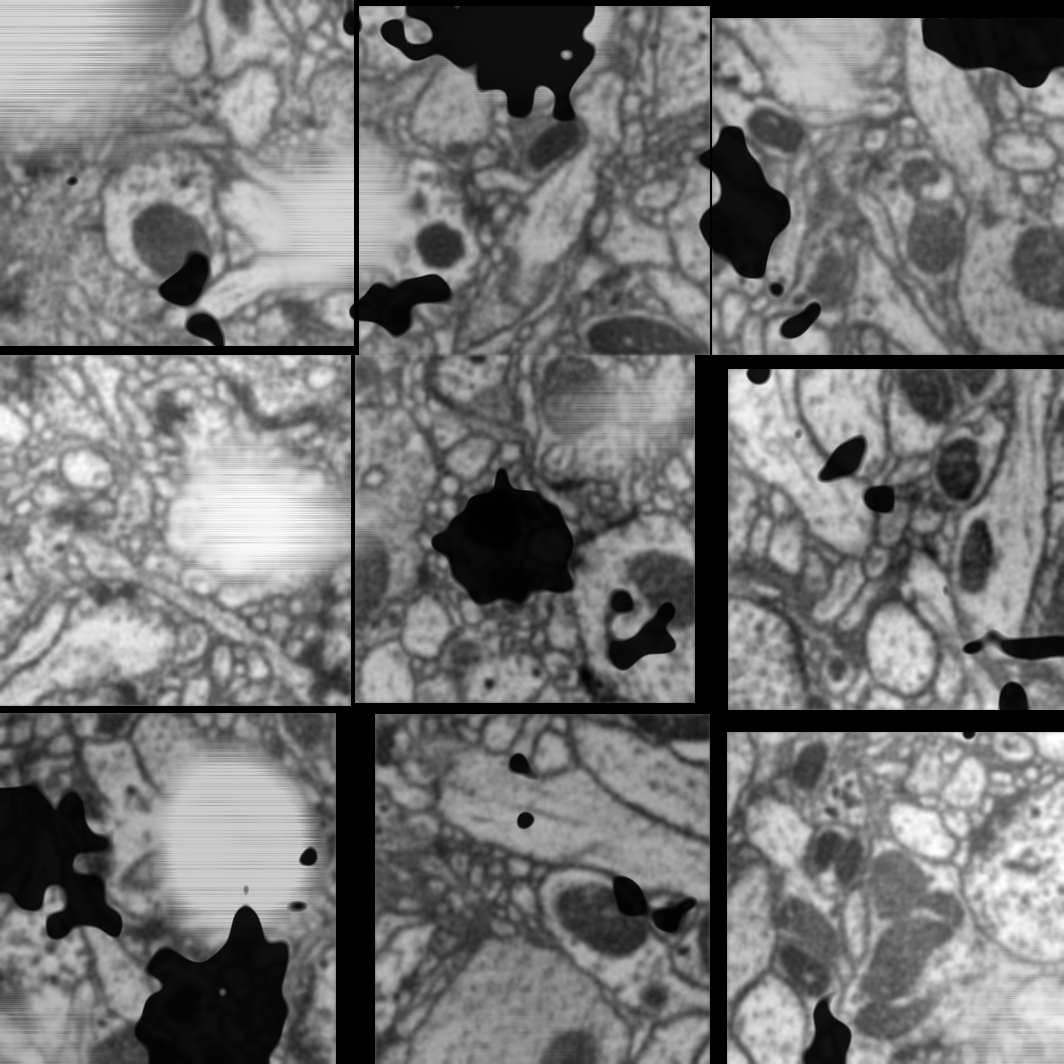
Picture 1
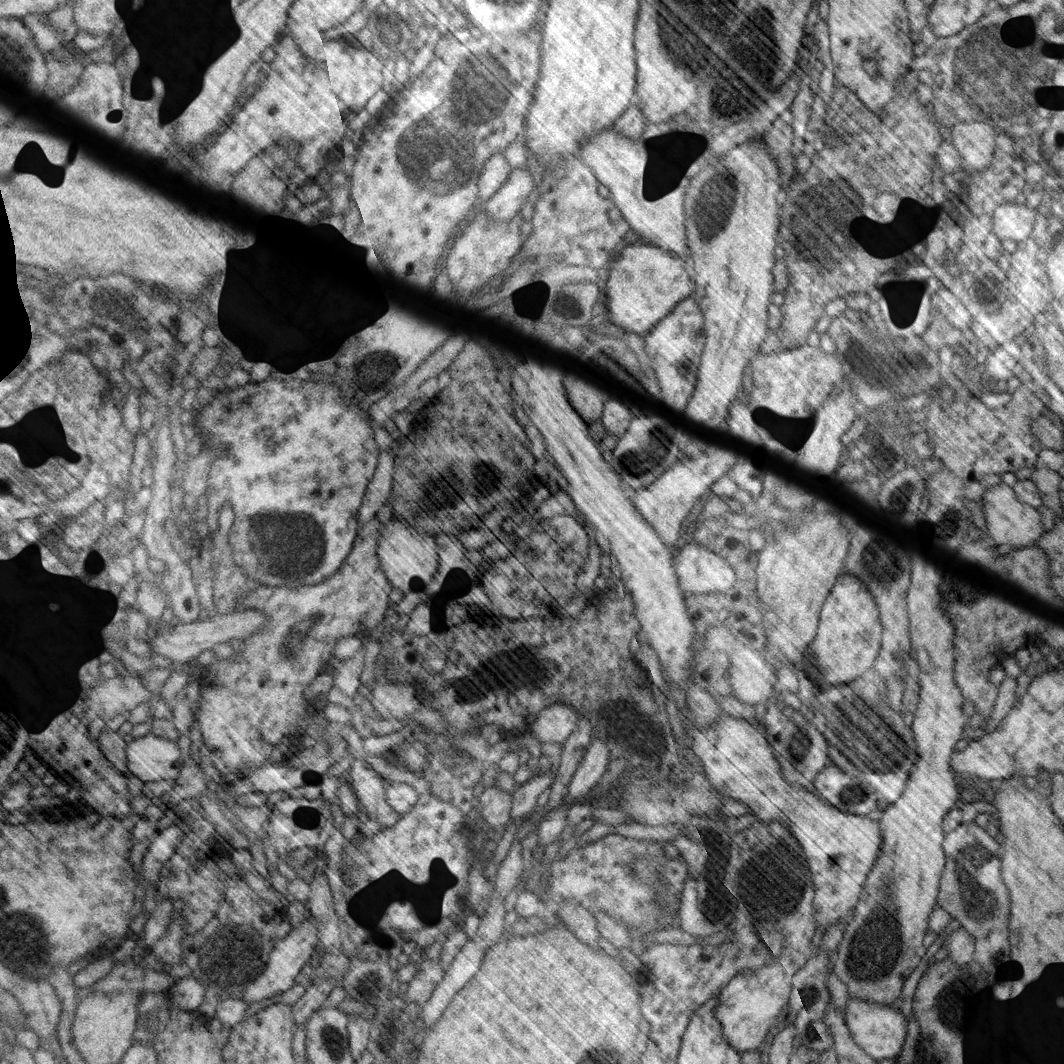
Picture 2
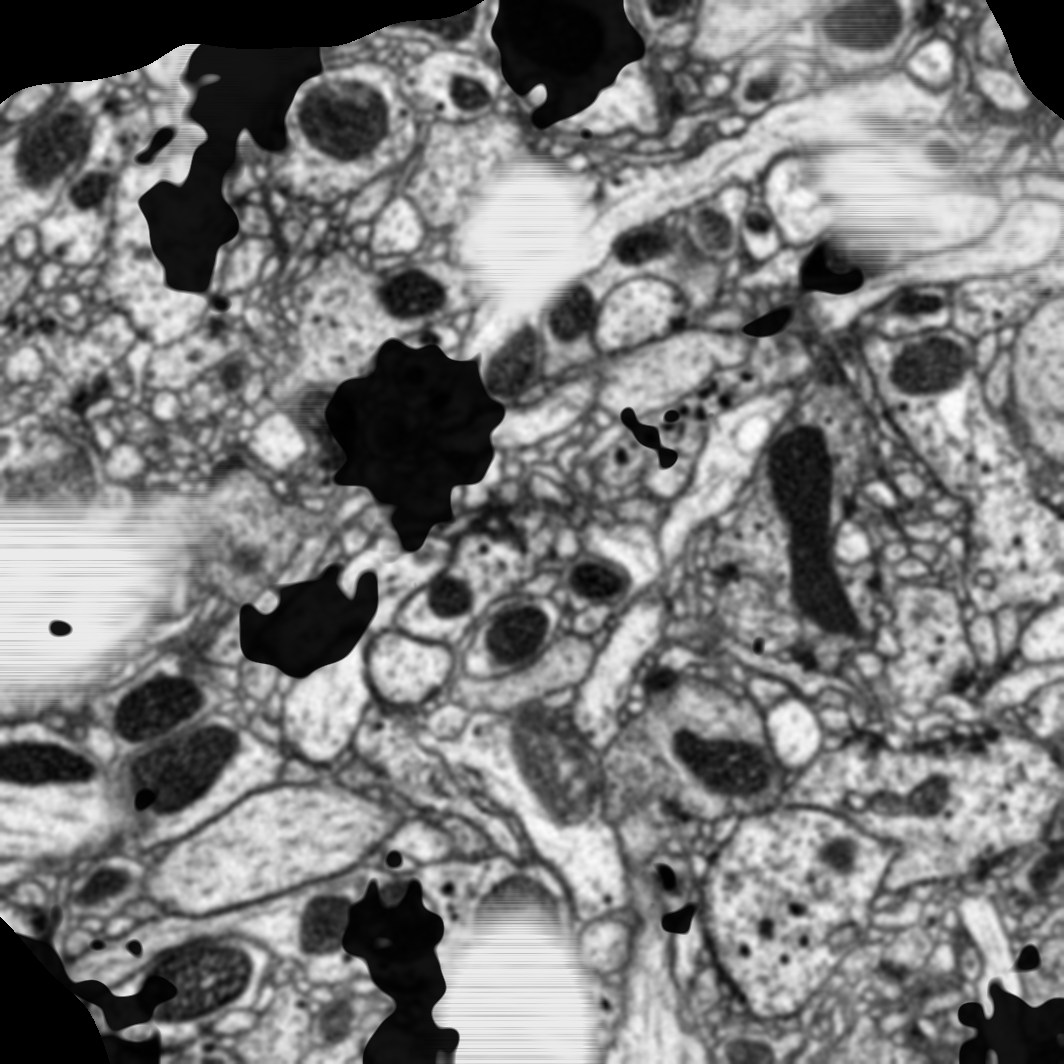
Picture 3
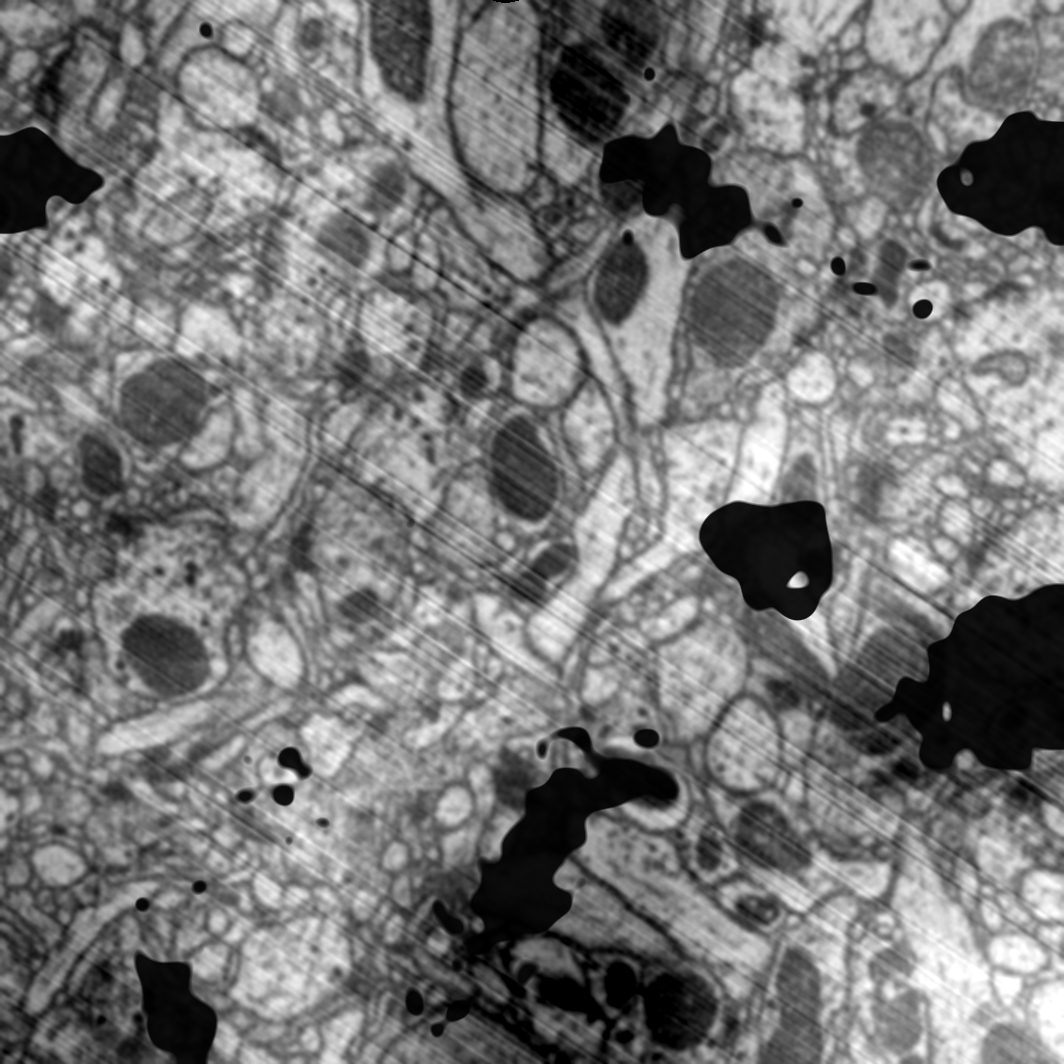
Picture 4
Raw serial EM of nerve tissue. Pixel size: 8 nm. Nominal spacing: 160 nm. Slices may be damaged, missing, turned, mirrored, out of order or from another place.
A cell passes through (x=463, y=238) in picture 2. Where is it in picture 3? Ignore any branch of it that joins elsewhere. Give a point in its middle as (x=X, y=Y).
(x=469, y=839)

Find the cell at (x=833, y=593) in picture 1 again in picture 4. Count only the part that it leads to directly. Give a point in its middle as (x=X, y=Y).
(x=458, y=327)

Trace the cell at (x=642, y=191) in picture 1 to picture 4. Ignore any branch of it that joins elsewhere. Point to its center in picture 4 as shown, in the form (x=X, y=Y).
(x=682, y=613)

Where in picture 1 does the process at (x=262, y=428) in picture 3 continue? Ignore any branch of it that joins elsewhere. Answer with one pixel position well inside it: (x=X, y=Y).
(x=426, y=629)

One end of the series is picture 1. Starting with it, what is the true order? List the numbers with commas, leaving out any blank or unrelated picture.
1, 4, 2, 3

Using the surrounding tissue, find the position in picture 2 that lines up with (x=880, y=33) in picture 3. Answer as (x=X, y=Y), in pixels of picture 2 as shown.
(x=946, y=1004)

